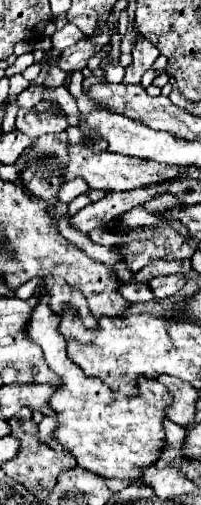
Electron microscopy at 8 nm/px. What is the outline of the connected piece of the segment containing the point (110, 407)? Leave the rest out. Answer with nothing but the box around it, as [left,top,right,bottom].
[28,294,172,482]

